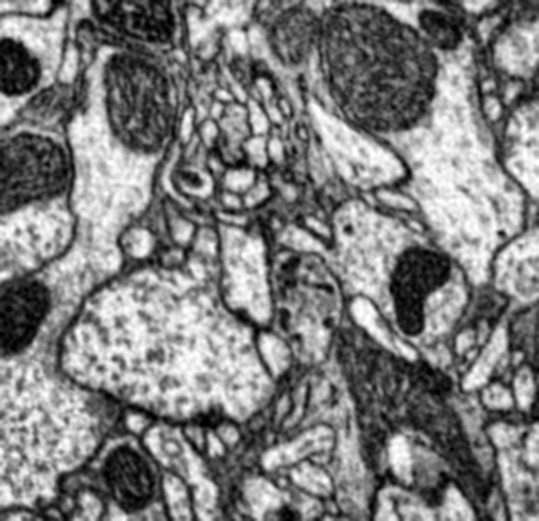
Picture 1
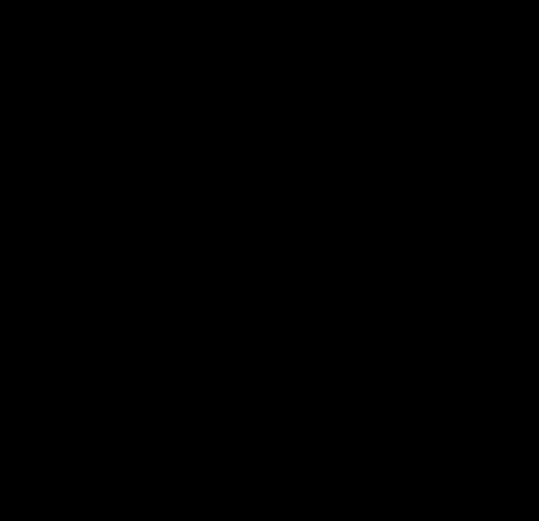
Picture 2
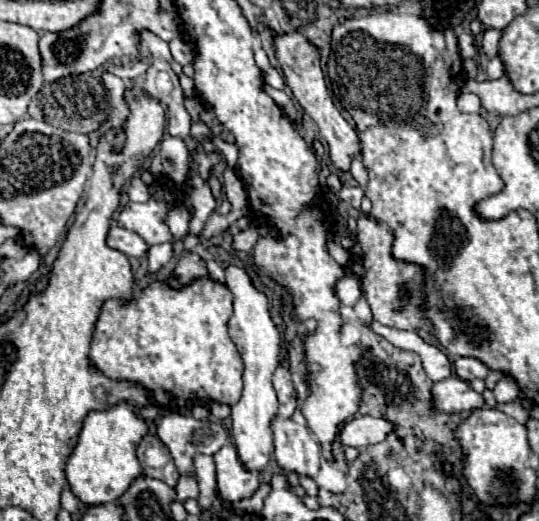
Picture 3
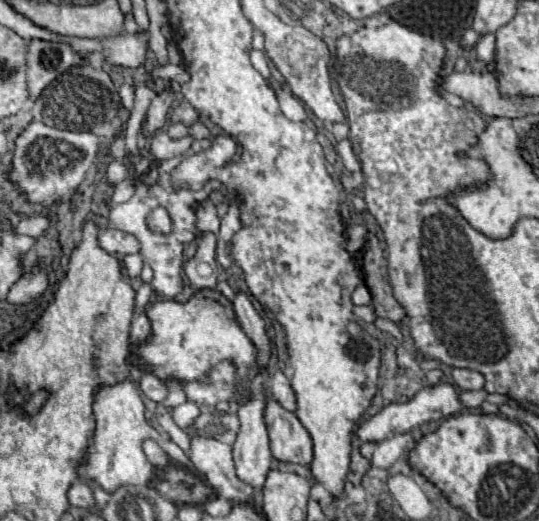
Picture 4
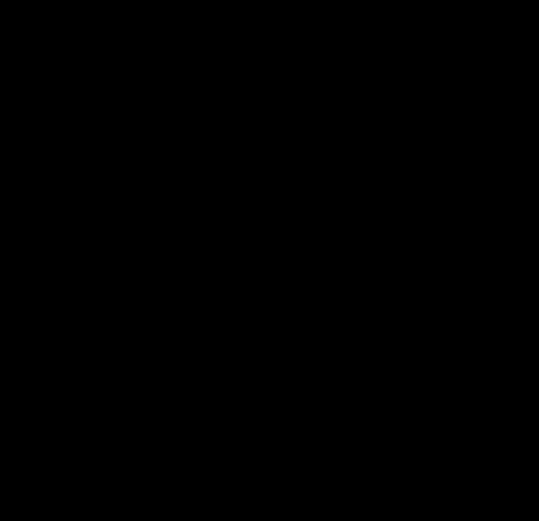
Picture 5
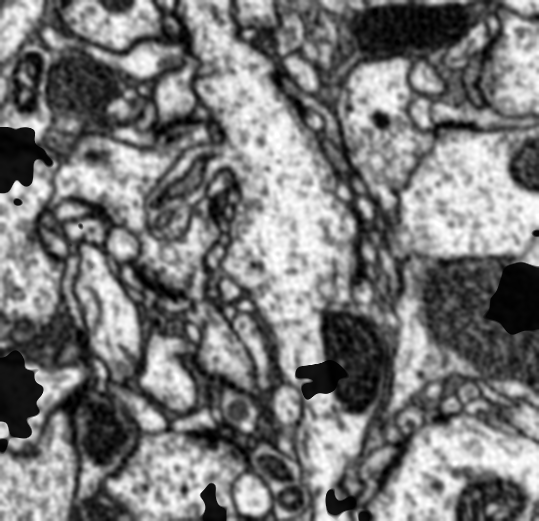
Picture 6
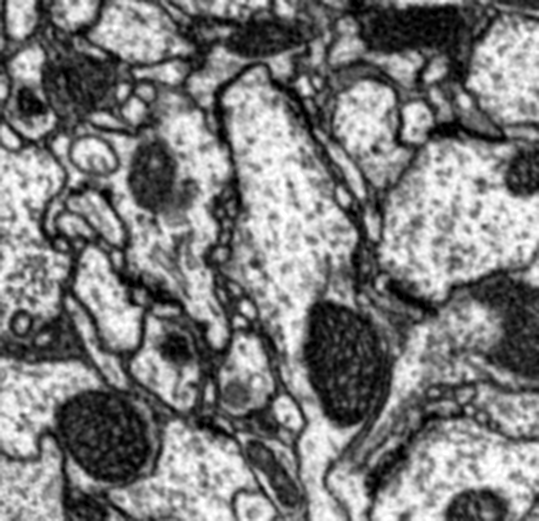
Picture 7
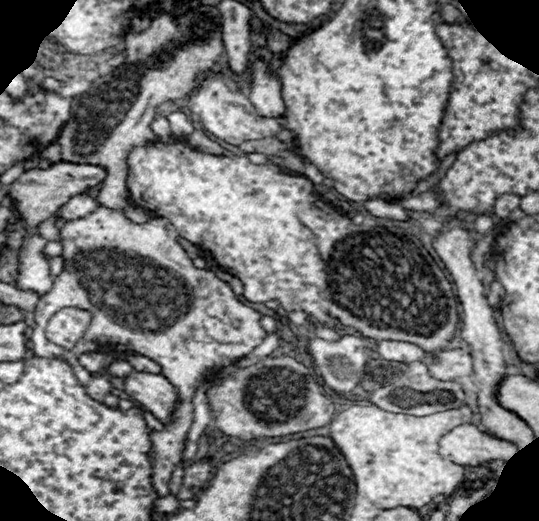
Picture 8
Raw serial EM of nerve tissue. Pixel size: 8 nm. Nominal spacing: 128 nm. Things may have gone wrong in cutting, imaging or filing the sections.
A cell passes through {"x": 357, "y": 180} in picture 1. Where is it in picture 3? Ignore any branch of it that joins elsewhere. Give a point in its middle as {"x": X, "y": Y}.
{"x": 300, "y": 59}

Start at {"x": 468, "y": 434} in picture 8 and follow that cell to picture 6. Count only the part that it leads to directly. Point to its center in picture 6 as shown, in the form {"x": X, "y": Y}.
{"x": 253, "y": 501}

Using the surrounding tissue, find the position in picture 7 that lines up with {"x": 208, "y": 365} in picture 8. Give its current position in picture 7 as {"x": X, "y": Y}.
{"x": 150, "y": 283}

